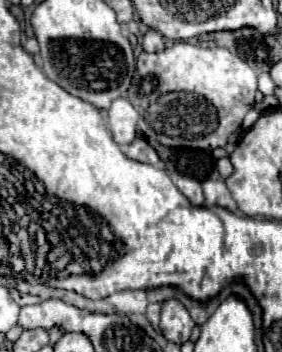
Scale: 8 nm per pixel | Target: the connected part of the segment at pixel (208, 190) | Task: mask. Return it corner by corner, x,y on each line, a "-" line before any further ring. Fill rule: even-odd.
215,179
203,181
203,193
205,193
205,207
219,205
229,211
237,211
237,205
235,205
225,181
215,181

